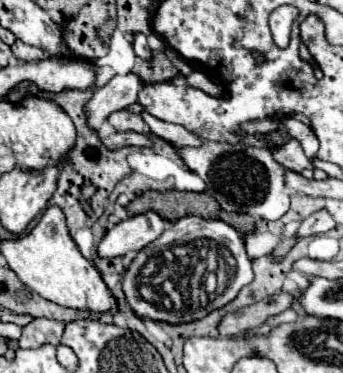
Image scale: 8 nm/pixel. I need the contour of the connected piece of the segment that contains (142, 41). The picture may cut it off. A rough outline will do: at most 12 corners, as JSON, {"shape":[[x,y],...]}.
{"shape":[[143,33],[135,35],[135,55],[149,63],[153,51]]}

